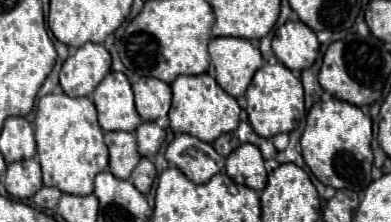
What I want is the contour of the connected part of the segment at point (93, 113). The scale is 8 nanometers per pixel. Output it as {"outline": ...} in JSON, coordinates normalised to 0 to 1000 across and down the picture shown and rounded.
{"outline":[[[166,419],[115,428],[100,446],[95,527],[90,527],[90,635],[95,635],[95,716],[110,761],[110,833],[146,842],[156,869],[176,878],[233,878],[238,806],[248,779],[274,770],[274,662],[263,644],[263,581],[248,554],[248,491],[223,437],[176,437]]]}

